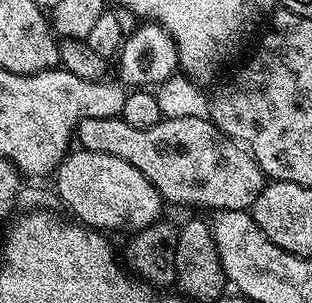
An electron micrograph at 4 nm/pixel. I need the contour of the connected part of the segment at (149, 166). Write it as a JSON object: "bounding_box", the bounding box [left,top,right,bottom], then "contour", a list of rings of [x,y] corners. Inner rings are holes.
{"bounding_box":[77,114,265,211],"contour":[[[111,114],[85,116],[79,123],[77,144],[85,152],[108,152],[129,166],[137,166],[168,205],[196,204],[218,211],[250,209],[261,194],[265,177],[250,152],[220,132],[210,119],[164,118],[149,130],[137,130]]]}

